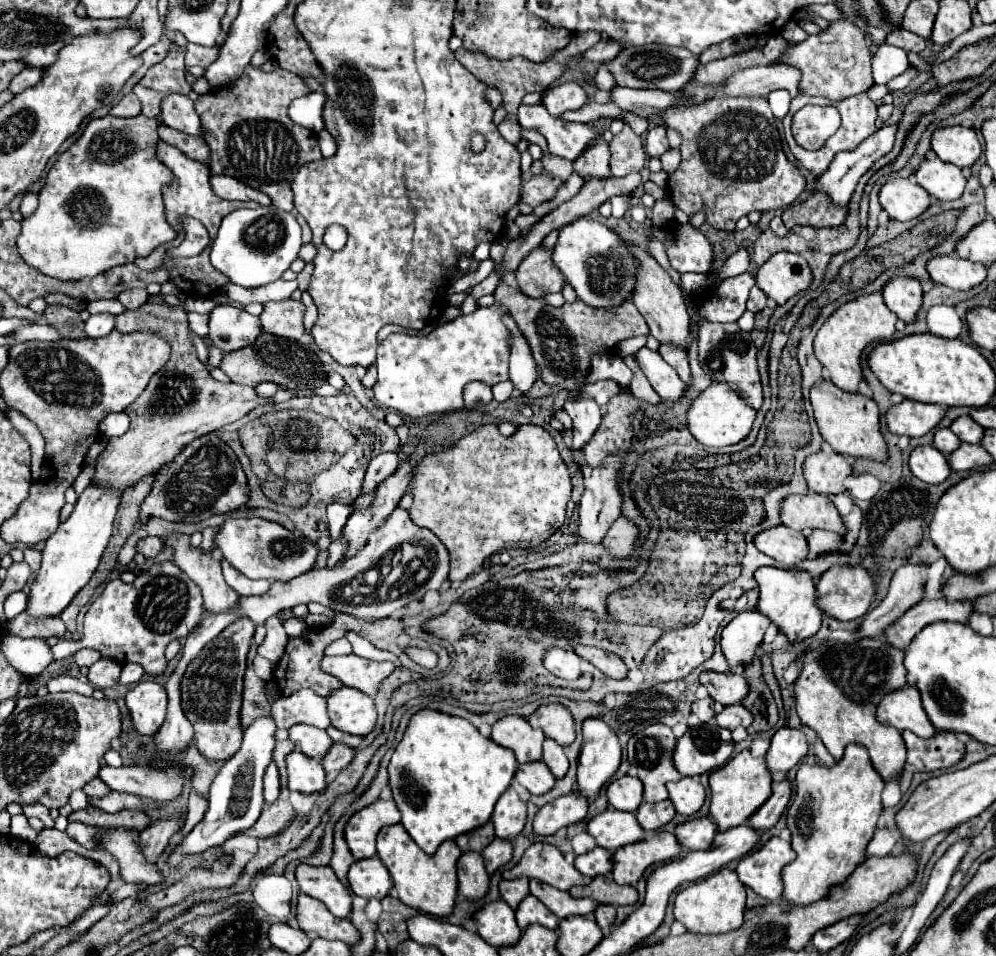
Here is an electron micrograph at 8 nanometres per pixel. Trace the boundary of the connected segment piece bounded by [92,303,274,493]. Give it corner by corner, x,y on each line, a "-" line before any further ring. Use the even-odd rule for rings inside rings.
146,303
140,309
126,311
126,313
118,315
116,317
116,329
118,331
152,331
170,343
172,353
170,353
168,363
150,379
150,383
146,385
142,395
130,407
124,409
124,413
130,417
130,429
120,437
110,437
106,443
106,449
98,455
92,483
98,483
100,487
110,487
110,489
116,489
122,493
126,487
134,485
138,479
144,479
146,475
160,473
162,467
172,463
182,453
182,449
186,445
190,445
194,439
198,439
200,435
218,431
224,425
242,419
246,413
250,413
252,409
256,409
260,405
274,403
270,397
258,395
258,391
254,387
242,387
236,383
222,383
222,381
216,381
206,371
204,363
196,355
194,345
188,339
188,321
186,321
186,311
182,307

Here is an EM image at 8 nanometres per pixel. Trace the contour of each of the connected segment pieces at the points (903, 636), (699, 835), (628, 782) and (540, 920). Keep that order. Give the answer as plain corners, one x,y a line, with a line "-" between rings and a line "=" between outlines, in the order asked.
946,599
936,601
920,601
910,607
904,615
900,615
892,625
884,629
884,639
894,647
904,651
910,645
910,639
926,625
934,621
968,621
968,613
972,611
972,603
952,603
=
696,817
676,825
674,835
682,847
694,851
694,849
710,847
714,839
714,831
716,831
716,825
710,817
=
624,775
608,785
606,795
612,807
634,813
642,803
642,783
634,775
=
526,895
522,899
522,903
516,909
516,921
518,921
520,929
526,929
532,923
544,925
548,929
556,929
560,923
560,919
550,909
546,909
542,905
542,901
534,899
534,895

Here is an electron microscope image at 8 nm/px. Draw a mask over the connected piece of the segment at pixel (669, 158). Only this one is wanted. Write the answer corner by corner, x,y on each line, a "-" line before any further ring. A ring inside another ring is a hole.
668,149
666,155
660,159
662,161
662,167
664,167
664,173
672,175
678,167
680,167
680,161
682,161
682,155
678,149

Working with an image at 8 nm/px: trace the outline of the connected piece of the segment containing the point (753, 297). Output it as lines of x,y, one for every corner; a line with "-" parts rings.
752,287
752,289
750,289
748,303
746,303
746,309
748,309
748,311
752,311
752,313
756,313
756,311
764,309
764,307
766,307
766,303
768,303
768,297
766,297
758,287

